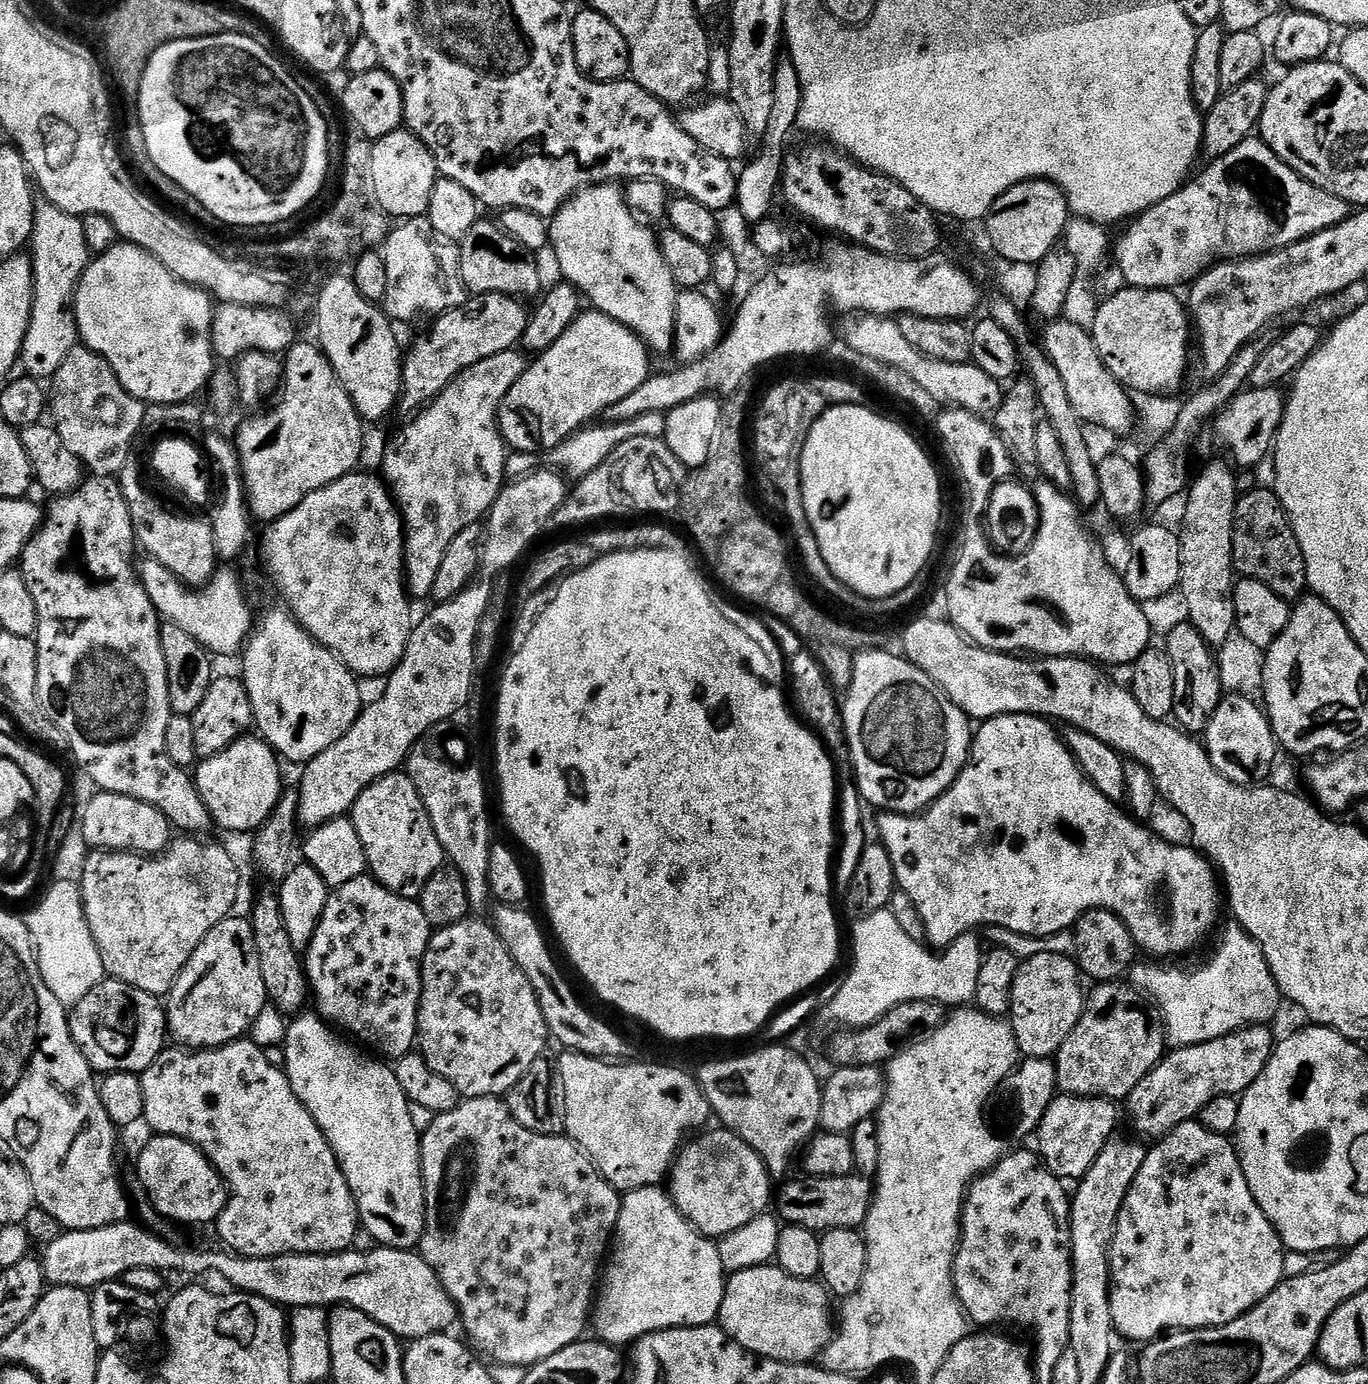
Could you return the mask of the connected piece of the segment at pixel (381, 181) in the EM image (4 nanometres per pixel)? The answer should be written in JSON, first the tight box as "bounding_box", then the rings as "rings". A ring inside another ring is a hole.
{"bounding_box":[370,130,438,218],"rings":[[[397,130],[375,141],[371,145],[371,154],[370,188],[374,194],[376,191],[375,203],[392,218],[425,215],[438,179],[436,159],[430,149],[414,133]]]}

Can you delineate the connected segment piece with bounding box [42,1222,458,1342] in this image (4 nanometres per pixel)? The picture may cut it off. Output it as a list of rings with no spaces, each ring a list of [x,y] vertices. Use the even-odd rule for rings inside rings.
[[[133,1222],[111,1224],[101,1228],[90,1230],[61,1231],[58,1242],[50,1242],[43,1249],[42,1267],[45,1281],[57,1288],[82,1288],[91,1290],[100,1284],[109,1284],[111,1280],[120,1280],[128,1270],[154,1270],[163,1274],[177,1272],[180,1276],[189,1276],[189,1281],[200,1282],[203,1276],[211,1272],[217,1272],[229,1285],[229,1289],[246,1292],[250,1296],[261,1296],[278,1304],[285,1310],[297,1308],[322,1308],[331,1309],[333,1306],[357,1308],[362,1310],[374,1322],[386,1326],[401,1341],[411,1342],[421,1340],[427,1336],[433,1336],[435,1332],[444,1332],[452,1323],[457,1323],[458,1313],[456,1304],[450,1298],[450,1294],[442,1286],[435,1270],[424,1261],[423,1256],[416,1250],[403,1248],[386,1248],[377,1246],[371,1252],[349,1250],[347,1252],[330,1252],[327,1256],[318,1254],[298,1254],[293,1256],[271,1256],[270,1258],[250,1258],[249,1256],[237,1256],[228,1250],[220,1252],[191,1252],[188,1248],[175,1248],[167,1244],[160,1236],[139,1228]]]

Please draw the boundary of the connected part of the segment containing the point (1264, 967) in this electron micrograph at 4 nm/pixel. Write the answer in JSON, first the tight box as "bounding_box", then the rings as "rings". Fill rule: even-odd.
{"bounding_box":[1131,924,1282,1048],"rings":[[[1229,924],[1208,960],[1193,968],[1179,968],[1176,962],[1148,962],[1152,964],[1137,963],[1131,969],[1131,983],[1158,1009],[1167,1039],[1176,1048],[1210,1042],[1241,1028],[1264,1026],[1276,1016],[1282,993],[1262,950],[1239,924]]]}

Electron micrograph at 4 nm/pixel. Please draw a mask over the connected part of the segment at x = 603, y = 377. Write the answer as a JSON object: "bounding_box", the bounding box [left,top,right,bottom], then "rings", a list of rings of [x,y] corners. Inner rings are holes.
{"bounding_box":[498,310,650,453],"rings":[[[595,310],[581,311],[566,334],[562,334],[562,338],[554,342],[554,346],[539,353],[529,363],[522,378],[518,378],[514,386],[510,386],[510,394],[506,394],[506,398],[500,403],[498,431],[504,437],[505,445],[518,452],[535,453],[557,448],[573,432],[579,432],[610,406],[614,406],[614,402],[622,402],[622,398],[634,394],[634,390],[638,390],[638,386],[646,382],[650,375],[648,356],[650,357],[648,345],[640,339],[638,333],[631,332],[622,322]]]}

